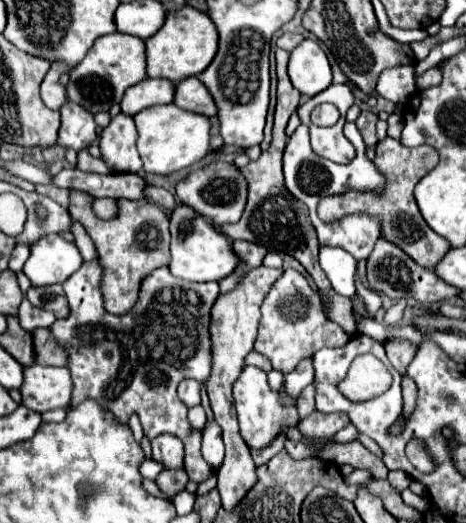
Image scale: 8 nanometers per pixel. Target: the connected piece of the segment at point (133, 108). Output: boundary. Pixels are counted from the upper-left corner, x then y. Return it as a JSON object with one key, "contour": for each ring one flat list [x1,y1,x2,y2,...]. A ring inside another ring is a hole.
{"contour":[[145,78,143,82,125,90,121,100,121,110,129,116,135,116,143,108,155,104,171,104,175,98,175,84,165,78]]}

